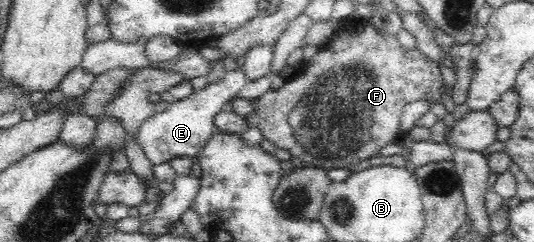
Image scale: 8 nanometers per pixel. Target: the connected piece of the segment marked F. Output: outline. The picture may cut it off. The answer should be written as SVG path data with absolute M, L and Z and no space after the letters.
M369 21L349 22L341 26L327 39L320 52L300 67L302 70L285 80L282 87L271 88L260 96L248 99L253 113L243 118L248 128L259 129L262 137L275 148L288 151L307 166L325 171L337 168L349 171L359 161L379 155L379 150L385 145L399 141L403 135L399 126L405 105L420 99L442 101L439 89L444 81L438 62L429 59L417 48L406 51L395 36L381 32Z

